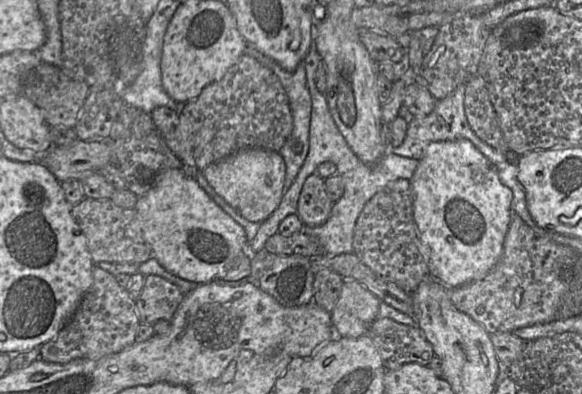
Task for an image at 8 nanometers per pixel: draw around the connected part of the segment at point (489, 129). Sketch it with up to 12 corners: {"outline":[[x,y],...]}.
{"outline":[[485,82],[465,84],[464,113],[480,140],[509,150]]}

